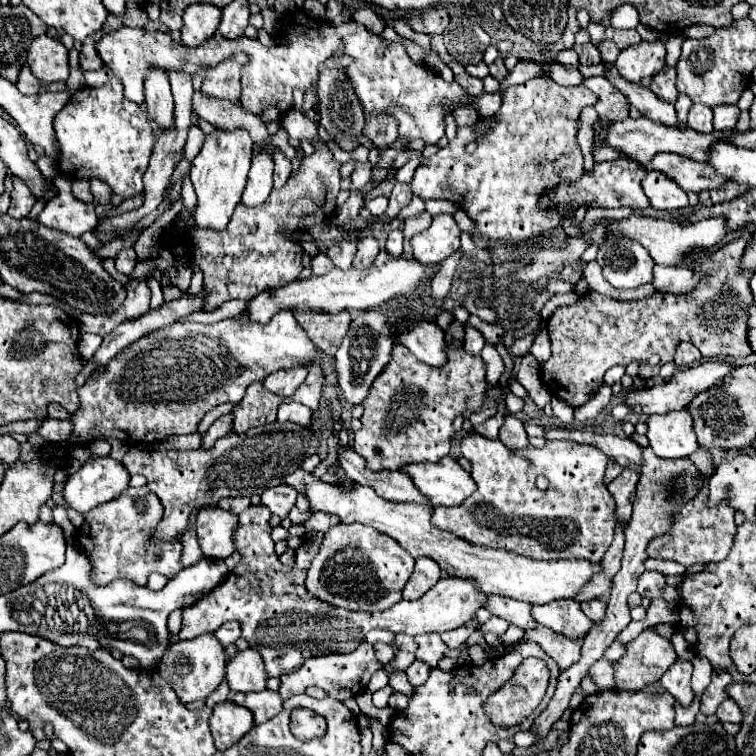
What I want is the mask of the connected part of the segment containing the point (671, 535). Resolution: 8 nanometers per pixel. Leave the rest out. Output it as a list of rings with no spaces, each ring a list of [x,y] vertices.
[[[698,448],[694,454],[688,456],[698,470],[698,492],[696,496],[692,496],[688,502],[682,504],[682,508],[678,510],[678,514],[674,514],[670,532],[666,532],[664,536],[656,536],[648,542],[648,556],[650,558],[662,558],[662,560],[674,560],[682,566],[690,566],[694,562],[718,562],[722,558],[728,556],[730,546],[732,546],[732,538],[734,538],[734,508],[728,502],[718,502],[716,506],[708,506],[708,480],[714,474],[714,462],[710,452],[706,452],[704,448]]]

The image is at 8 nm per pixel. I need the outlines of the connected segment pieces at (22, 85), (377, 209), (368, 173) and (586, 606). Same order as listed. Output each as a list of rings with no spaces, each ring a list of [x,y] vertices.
[[[24,66],[24,68],[20,70],[20,78],[18,78],[16,86],[18,86],[18,90],[20,90],[22,94],[28,96],[28,94],[38,94],[42,82],[40,82],[32,72],[30,72],[28,66]]]
[[[378,196],[378,198],[366,202],[366,208],[370,210],[372,216],[380,216],[380,214],[384,214],[384,212],[386,212],[386,206],[388,206],[388,200],[386,200],[384,196]]]
[[[354,160],[354,164],[356,164],[356,168],[354,168],[352,176],[350,176],[350,180],[352,180],[350,192],[362,192],[362,188],[372,178],[372,164],[370,162],[358,162],[358,160]]]
[[[590,600],[590,602],[582,602],[582,612],[594,620],[594,622],[600,622],[606,614],[606,602],[604,600]]]

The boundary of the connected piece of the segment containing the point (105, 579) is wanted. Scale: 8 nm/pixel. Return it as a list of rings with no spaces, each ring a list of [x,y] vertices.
[[[148,486],[128,488],[116,500],[96,506],[84,514],[84,524],[78,528],[78,540],[90,560],[90,580],[96,586],[110,584],[112,580],[126,578],[134,584],[146,584],[150,572],[160,572],[174,578],[180,564],[181,540],[153,541],[154,526],[162,518],[162,504]]]

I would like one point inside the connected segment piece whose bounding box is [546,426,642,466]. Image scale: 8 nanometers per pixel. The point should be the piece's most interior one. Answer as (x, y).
(613, 446)

